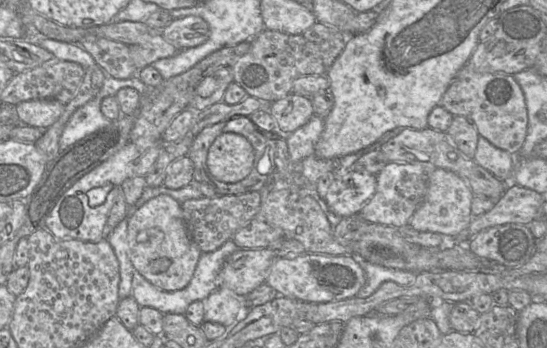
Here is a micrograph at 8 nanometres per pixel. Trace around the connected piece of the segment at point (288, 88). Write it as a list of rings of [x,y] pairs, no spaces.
[[[316,22],[298,35],[264,29],[250,41],[249,51],[232,66],[234,82],[239,84],[247,95],[273,103],[292,93],[294,80],[306,75],[327,75],[334,61],[346,46],[344,33]]]

